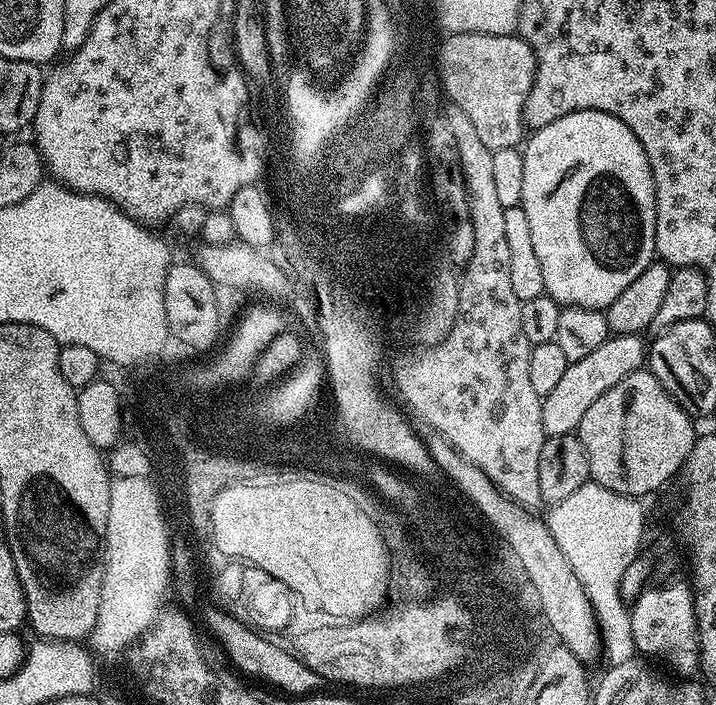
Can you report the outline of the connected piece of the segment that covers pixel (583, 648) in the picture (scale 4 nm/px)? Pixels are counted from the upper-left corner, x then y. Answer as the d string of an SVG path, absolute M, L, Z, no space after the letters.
M431 430L423 433L424 444L429 450L432 463L437 469L441 468L452 479L453 484L472 502L477 512L490 524L496 527L496 532L505 540L509 551L523 557L529 572L541 585L541 596L544 596L545 607L552 619L552 624L560 629L564 636L563 647L569 648L576 657L585 662L591 662L595 656L599 657L602 652L600 642L600 623L594 614L594 606L590 598L586 598L586 590L582 590L582 582L578 582L578 574L574 574L574 566L566 562L566 554L554 542L554 534L548 536L542 519L535 511L529 510L522 504L511 500L507 494L474 462L466 459L441 432Z

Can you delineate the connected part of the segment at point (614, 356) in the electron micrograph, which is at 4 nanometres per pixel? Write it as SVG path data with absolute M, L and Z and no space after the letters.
M612 334L602 346L597 346L586 358L578 358L569 363L566 374L562 374L558 386L542 400L542 426L545 437L570 436L579 429L586 410L590 410L610 386L618 386L622 378L641 371L646 364L646 340L640 334Z

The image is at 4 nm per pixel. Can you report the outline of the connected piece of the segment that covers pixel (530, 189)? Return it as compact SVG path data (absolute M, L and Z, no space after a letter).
M591 108L571 112L535 129L522 151L520 207L526 210L530 222L530 238L542 265L545 293L562 306L608 309L614 298L654 263L656 256L656 187L642 142L638 142L630 126Z

